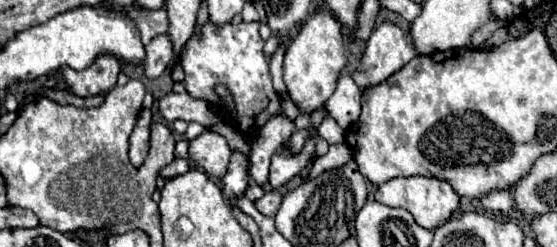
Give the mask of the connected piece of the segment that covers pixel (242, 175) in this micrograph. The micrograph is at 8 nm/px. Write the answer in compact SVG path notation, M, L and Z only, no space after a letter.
M235 150L231 156L229 172L221 178L221 188L223 188L223 194L227 200L245 196L247 182L249 182L249 168L251 168L249 154L241 154Z

